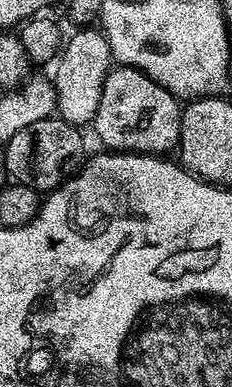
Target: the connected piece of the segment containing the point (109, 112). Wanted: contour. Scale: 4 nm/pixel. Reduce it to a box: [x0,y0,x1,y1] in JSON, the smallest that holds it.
[93,67,180,154]

